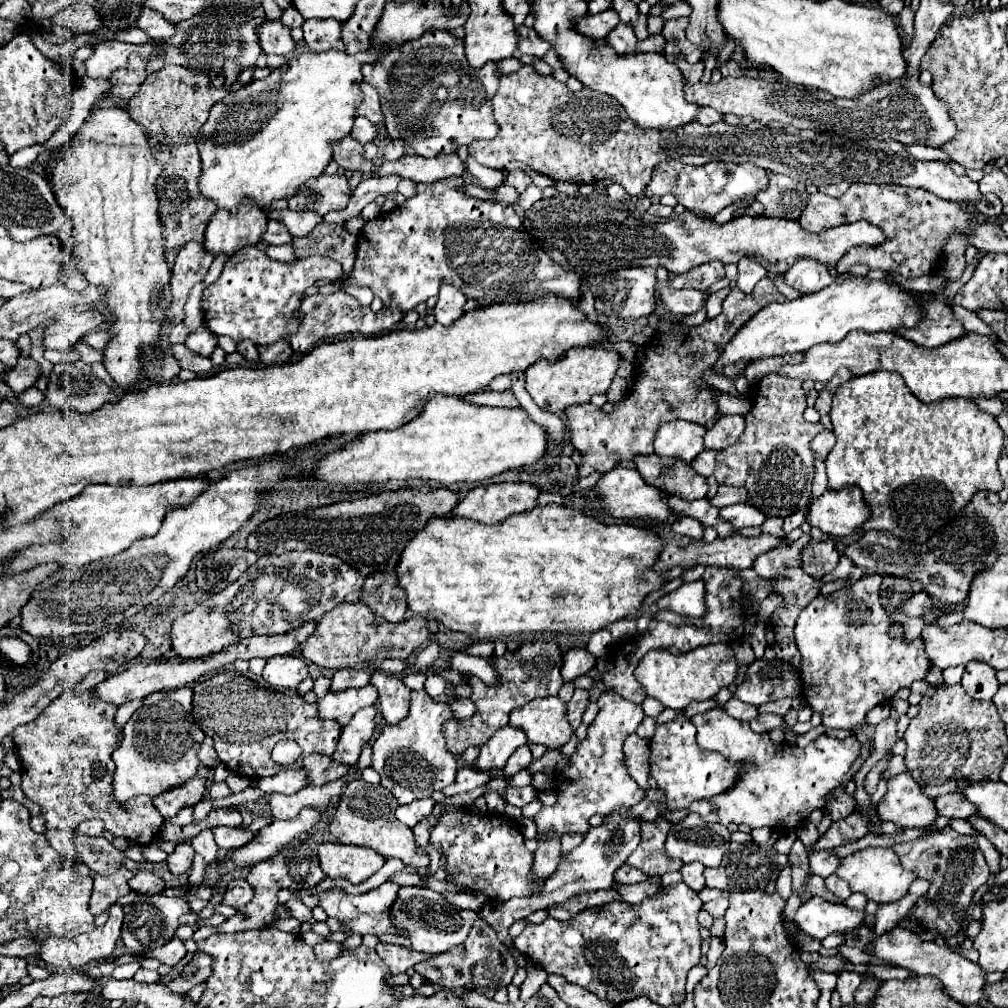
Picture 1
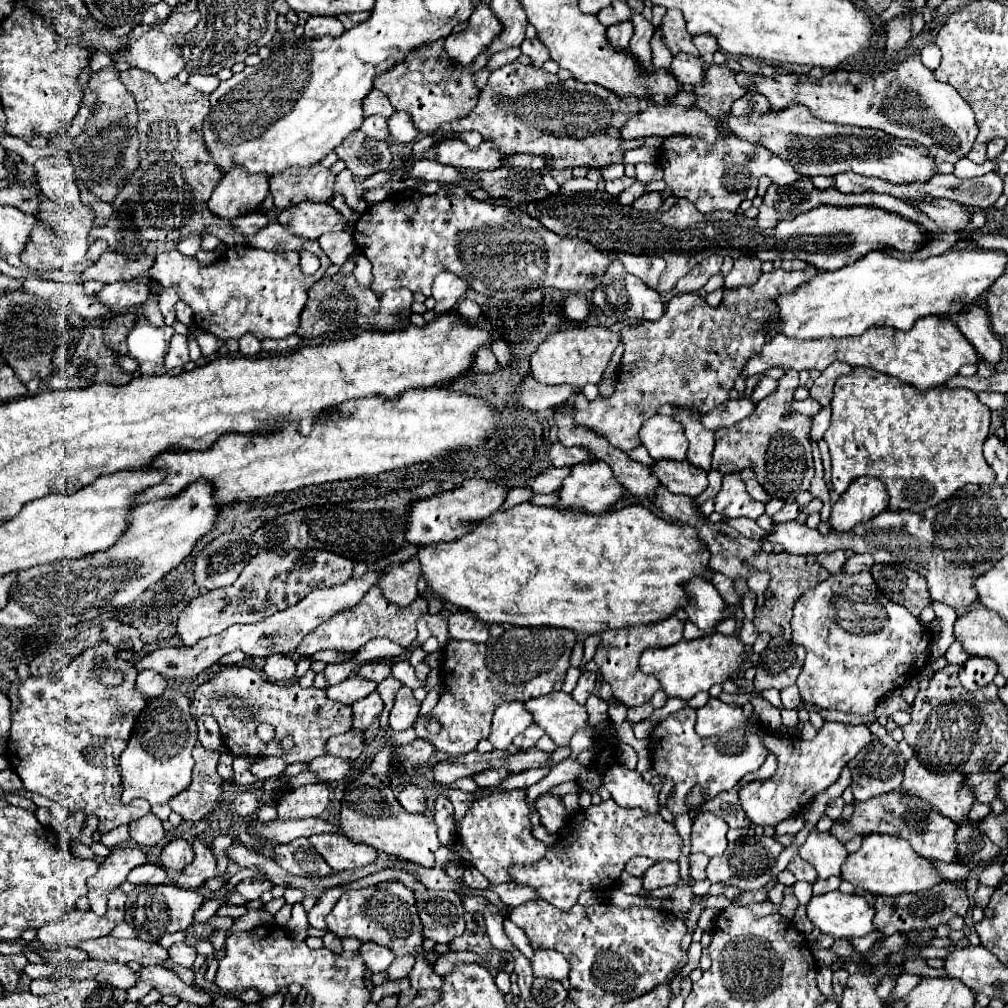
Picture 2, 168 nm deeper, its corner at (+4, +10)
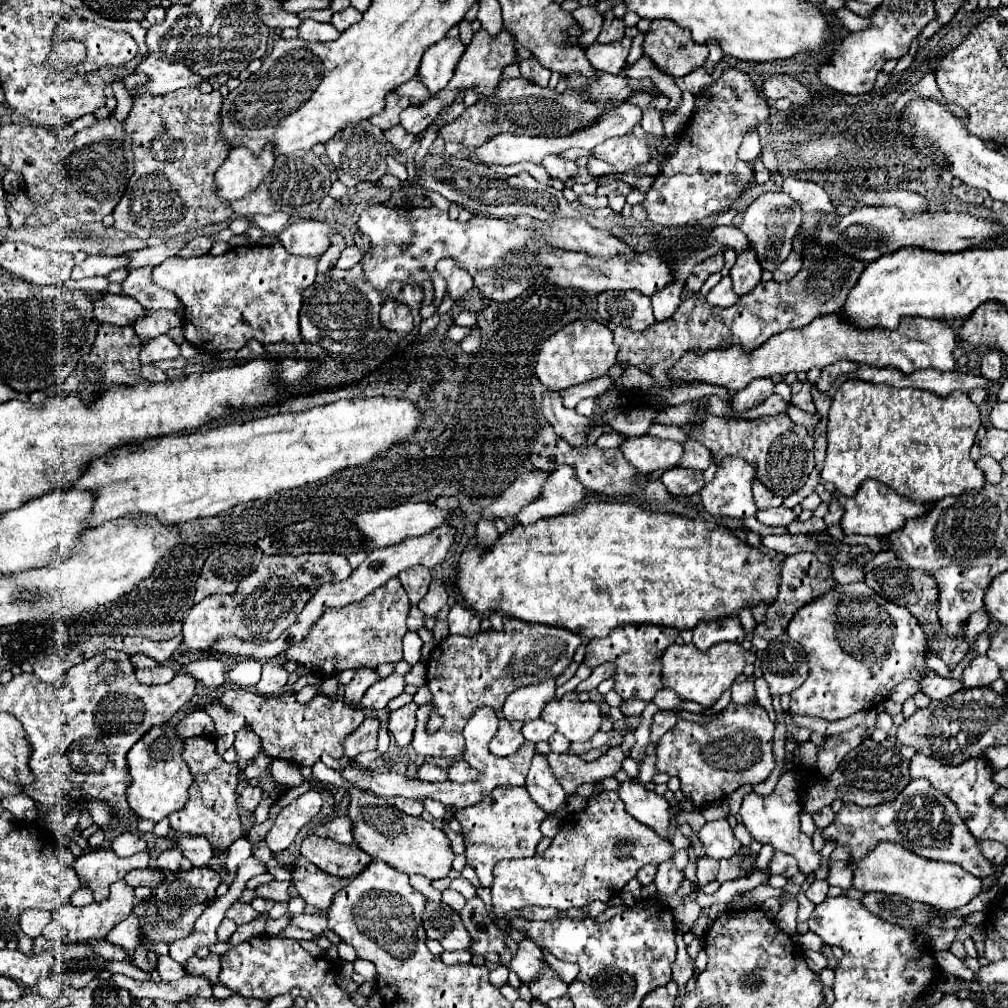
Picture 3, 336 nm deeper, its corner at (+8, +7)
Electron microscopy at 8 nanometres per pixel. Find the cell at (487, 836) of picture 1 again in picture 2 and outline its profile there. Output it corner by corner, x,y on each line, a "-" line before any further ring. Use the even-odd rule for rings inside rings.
525,790
495,792
481,800
475,800
465,818
457,826
457,838
471,852
475,868
493,884
509,882
507,868
513,864
533,864
545,856
547,846
539,842
531,832
531,812
533,806
527,802

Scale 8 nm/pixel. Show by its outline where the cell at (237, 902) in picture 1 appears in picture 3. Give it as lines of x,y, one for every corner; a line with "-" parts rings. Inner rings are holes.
271,881
255,889
255,897
275,899
275,901
289,901
295,895
297,895
297,889
291,881

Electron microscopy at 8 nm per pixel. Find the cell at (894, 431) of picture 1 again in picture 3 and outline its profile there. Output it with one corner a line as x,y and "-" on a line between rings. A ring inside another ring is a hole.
847,379
833,395
827,425
827,455
821,471
823,481
835,485
841,495
855,495
863,479
877,479
897,491
903,497
921,503
933,503
947,495
959,495
965,489
979,489
985,485
985,475
977,469
969,451
975,441
975,433
981,427
981,415
971,399
957,391
949,397
937,397
935,393
921,389
895,389
881,383

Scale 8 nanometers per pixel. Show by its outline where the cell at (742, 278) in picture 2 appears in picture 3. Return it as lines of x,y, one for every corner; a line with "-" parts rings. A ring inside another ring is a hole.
747,249
737,257
735,265
729,271
729,277
733,281
733,291
737,295
743,295
755,289
755,285
761,281
761,265
753,249

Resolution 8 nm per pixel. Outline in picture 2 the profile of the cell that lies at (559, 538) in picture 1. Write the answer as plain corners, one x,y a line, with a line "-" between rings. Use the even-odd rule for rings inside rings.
523,502
519,506
513,506
509,510
497,510
497,514
491,514
489,518
481,520
471,528
463,538
453,540
453,542
437,542
431,546
421,546
417,560
423,570
423,578
429,584
431,592
437,594
439,598
451,602
453,606
471,612
477,620
487,622
487,624
511,624
511,626
555,626
555,628
569,628
577,634
603,634
605,630
619,630
623,626
631,624
655,624
663,622
669,616
673,616
675,610
685,608
689,602
689,594
685,592
685,582
689,582
693,576
711,580
713,572
709,568
709,558
711,552
705,546
705,542
699,538
697,528
687,526
687,524
675,524
667,522
659,516
655,516
649,508
631,504
623,506
619,510
607,510
599,514
589,514
589,512
579,512
579,510
557,510
553,506
543,508
543,506
533,506
529,502

